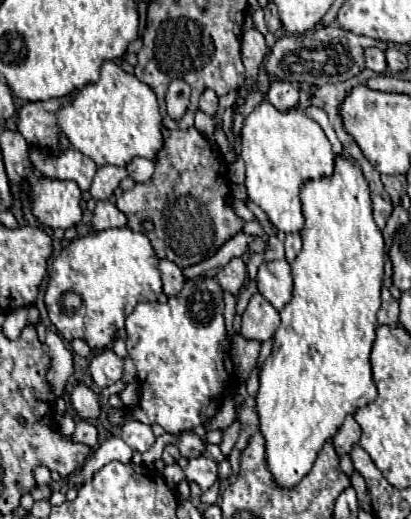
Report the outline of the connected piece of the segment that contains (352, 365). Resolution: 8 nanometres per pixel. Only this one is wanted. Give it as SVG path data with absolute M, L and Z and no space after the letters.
M346 153L336 155L334 173L300 187L304 213L302 251L292 261L294 291L292 301L280 311L280 327L272 341L272 353L262 365L256 413L266 439L266 461L274 481L284 487L296 485L314 465L324 441L342 425L346 415L374 401L376 387L370 371L370 349L376 337L376 311L380 309L380 289L384 275L384 241L372 217L368 181L356 159Z

